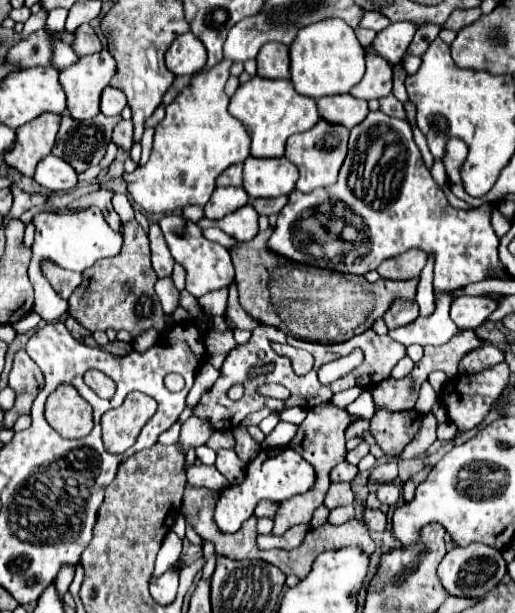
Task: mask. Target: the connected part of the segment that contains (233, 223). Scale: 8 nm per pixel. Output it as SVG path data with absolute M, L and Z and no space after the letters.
M247 203L245 207L237 209L231 215L225 215L223 219L211 221L211 219L201 219L199 227L219 227L221 231L225 231L227 235L231 235L235 241L251 241L259 227L257 227L257 211L253 209L251 203Z

